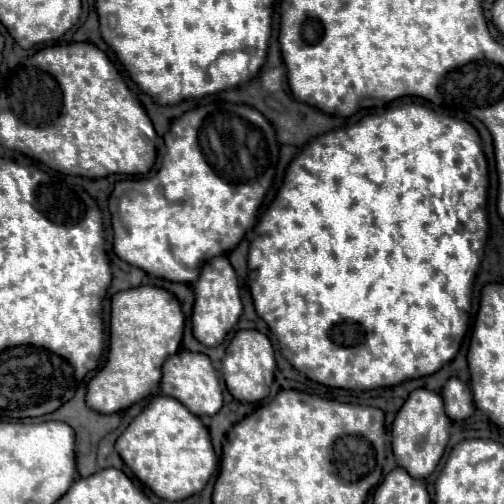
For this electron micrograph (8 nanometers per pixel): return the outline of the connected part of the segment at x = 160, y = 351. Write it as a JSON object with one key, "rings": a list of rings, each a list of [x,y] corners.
{"rings":[[[139,286],[139,288],[129,288],[129,290],[113,294],[109,356],[107,356],[105,366],[87,384],[87,406],[99,414],[115,414],[115,412],[121,412],[121,410],[133,406],[135,402],[147,398],[161,380],[163,362],[167,360],[167,356],[173,356],[179,350],[181,336],[183,336],[183,322],[185,322],[185,316],[181,312],[177,298],[163,288]]]}

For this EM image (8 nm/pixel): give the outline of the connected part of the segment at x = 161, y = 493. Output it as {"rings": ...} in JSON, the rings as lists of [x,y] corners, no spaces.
{"rings":[[[159,394],[143,412],[127,426],[115,442],[117,454],[131,472],[163,500],[179,502],[205,488],[211,474],[217,470],[217,458],[201,420],[187,412],[179,400]]]}

